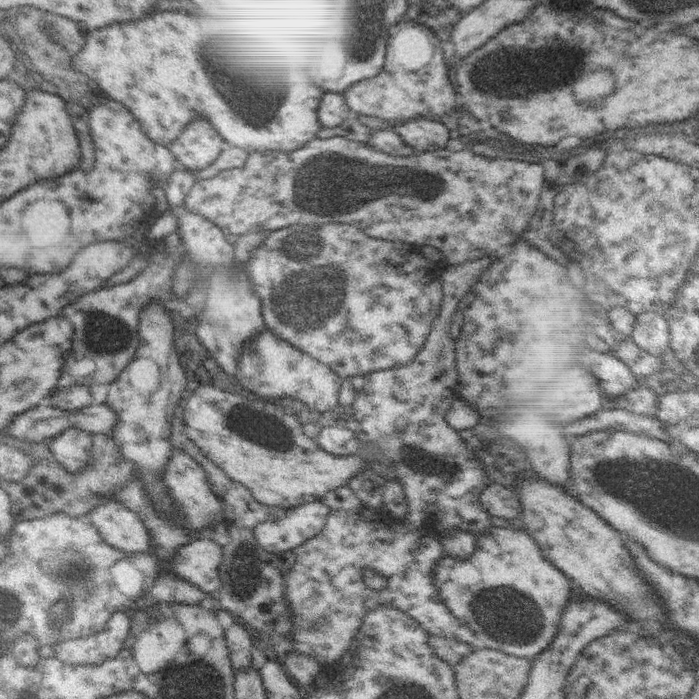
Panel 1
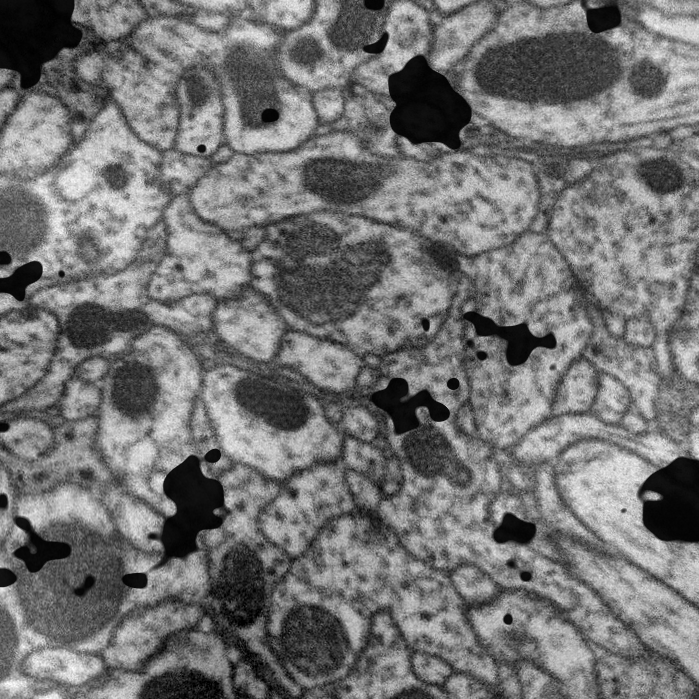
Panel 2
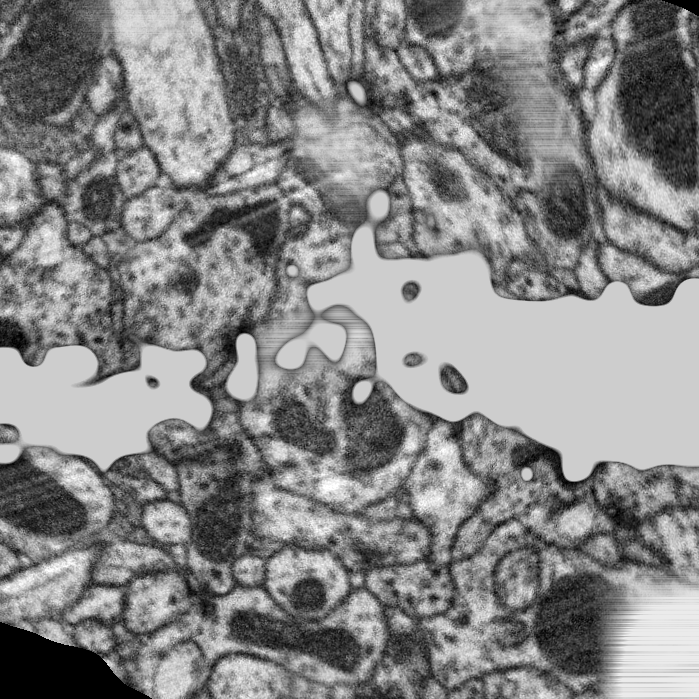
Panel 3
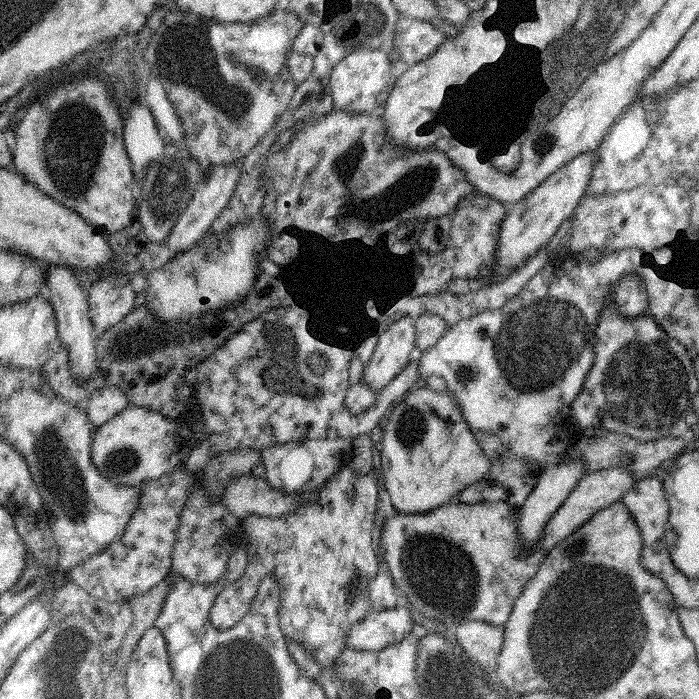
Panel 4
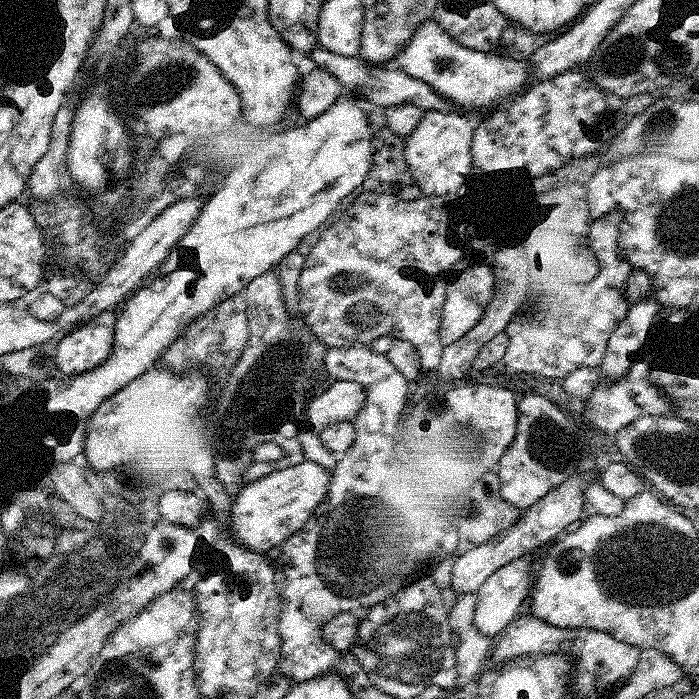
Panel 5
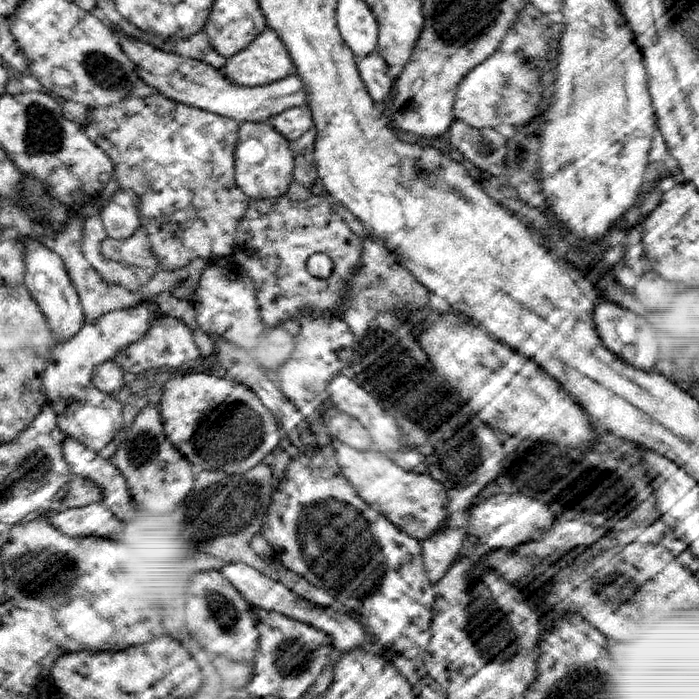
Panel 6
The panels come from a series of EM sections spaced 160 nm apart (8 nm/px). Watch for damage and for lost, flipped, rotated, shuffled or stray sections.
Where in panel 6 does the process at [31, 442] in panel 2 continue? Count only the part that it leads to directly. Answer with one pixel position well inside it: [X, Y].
[81, 493]

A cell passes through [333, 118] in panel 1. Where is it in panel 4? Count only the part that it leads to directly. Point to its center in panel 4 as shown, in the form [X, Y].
[105, 403]

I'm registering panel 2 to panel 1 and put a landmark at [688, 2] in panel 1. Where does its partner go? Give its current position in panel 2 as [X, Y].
[694, 11]

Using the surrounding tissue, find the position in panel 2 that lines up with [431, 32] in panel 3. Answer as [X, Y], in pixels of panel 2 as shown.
[410, 692]

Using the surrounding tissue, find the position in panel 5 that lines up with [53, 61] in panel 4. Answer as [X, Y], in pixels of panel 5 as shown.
[58, 80]

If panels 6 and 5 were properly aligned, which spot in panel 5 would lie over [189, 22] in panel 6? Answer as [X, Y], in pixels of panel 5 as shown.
[522, 19]

